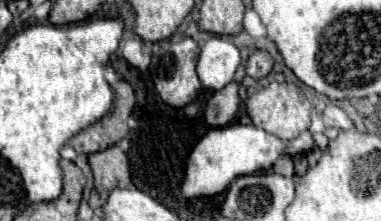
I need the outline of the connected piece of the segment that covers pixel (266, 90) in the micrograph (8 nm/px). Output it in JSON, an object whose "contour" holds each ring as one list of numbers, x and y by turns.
{"contour":[[276,72,268,74,266,78,262,78,254,84,254,94,250,94,246,100,246,110,258,128,268,130,270,134,274,134,282,140,292,140,310,128,312,104,306,100,304,92,298,86,286,82,286,78]]}

